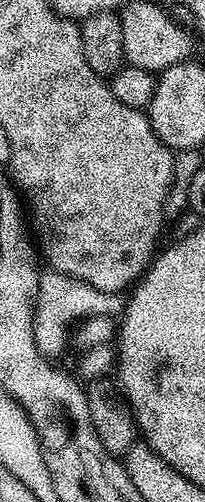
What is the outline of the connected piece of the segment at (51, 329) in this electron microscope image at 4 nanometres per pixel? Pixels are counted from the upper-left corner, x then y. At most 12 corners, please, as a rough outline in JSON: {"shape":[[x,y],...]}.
{"shape":[[62,273],[41,274],[33,334],[54,355],[89,316],[124,310],[124,296]]}

